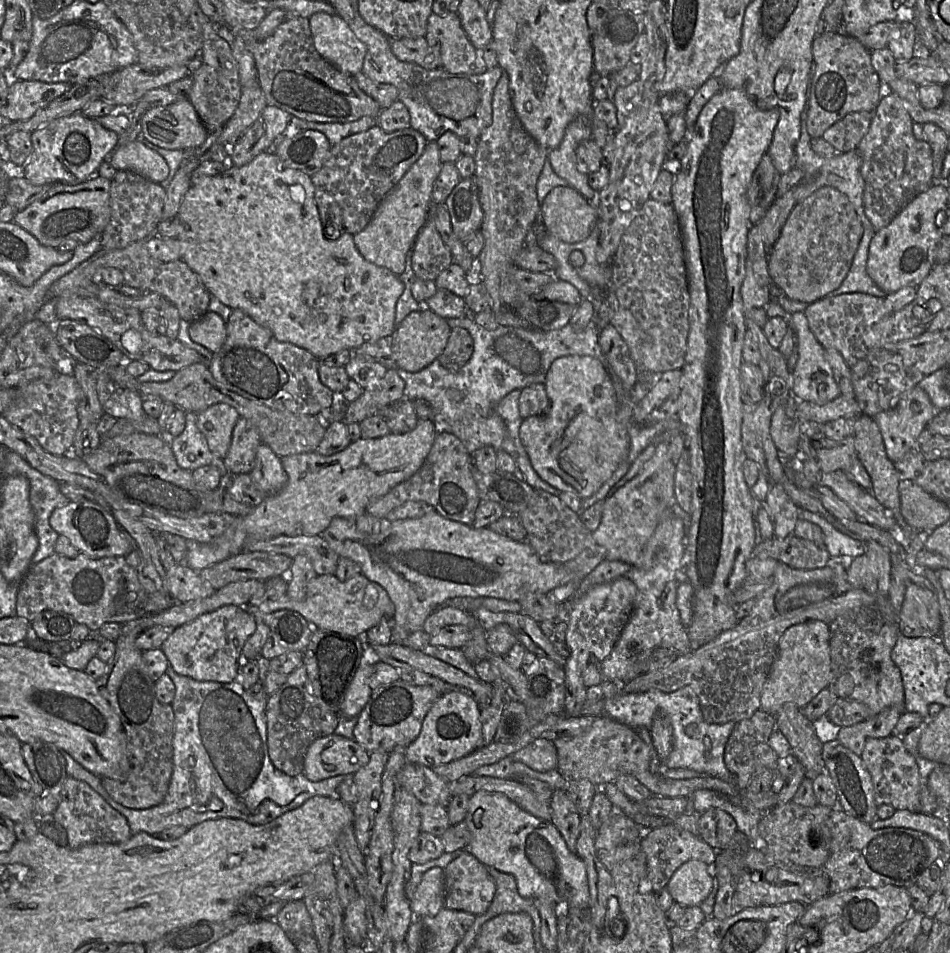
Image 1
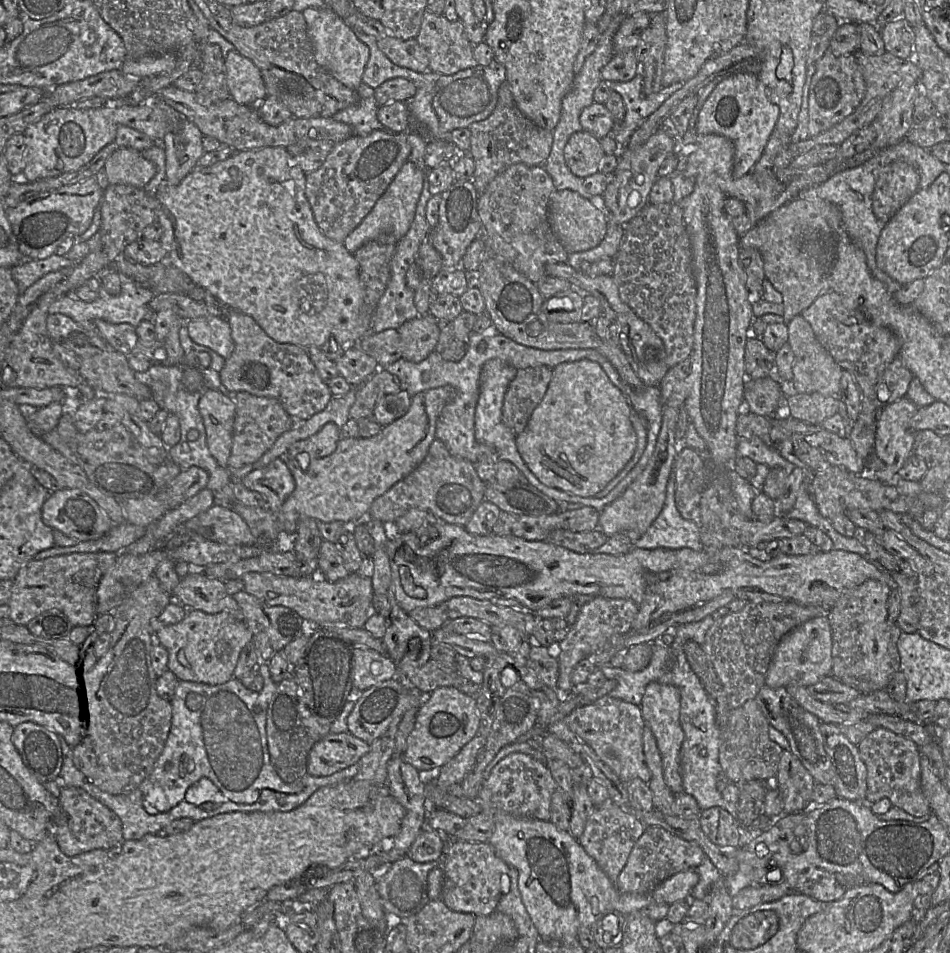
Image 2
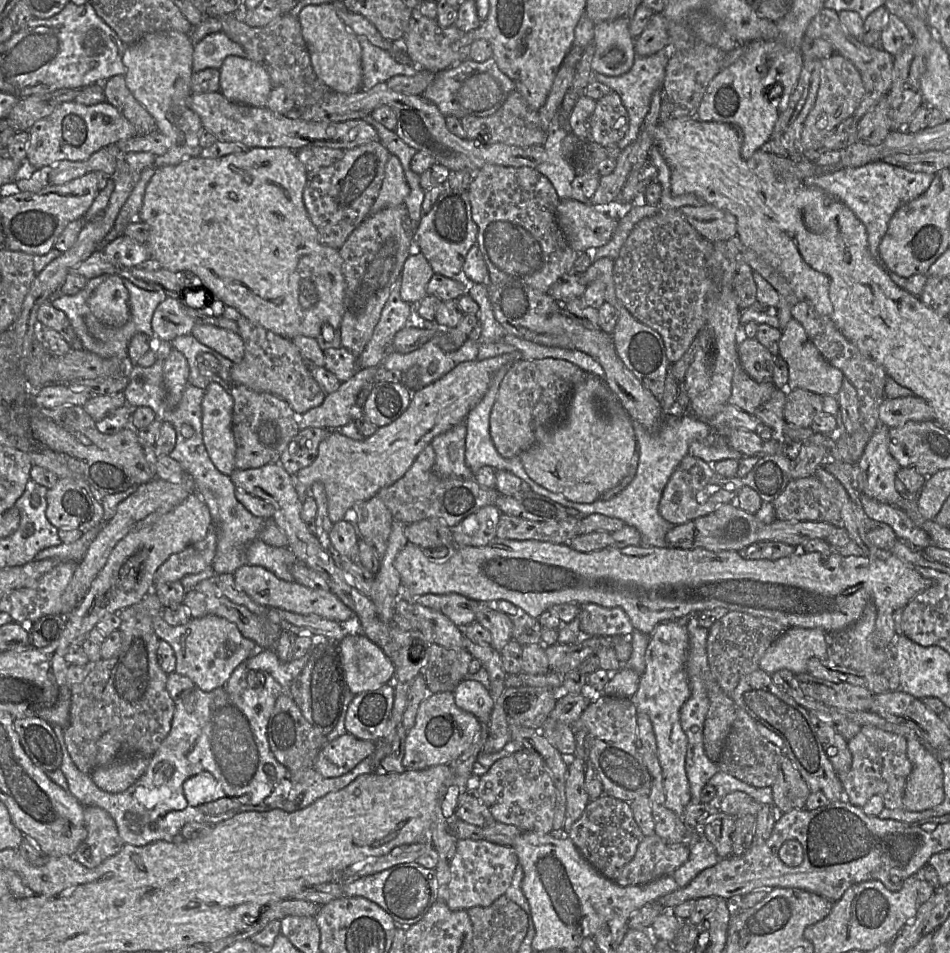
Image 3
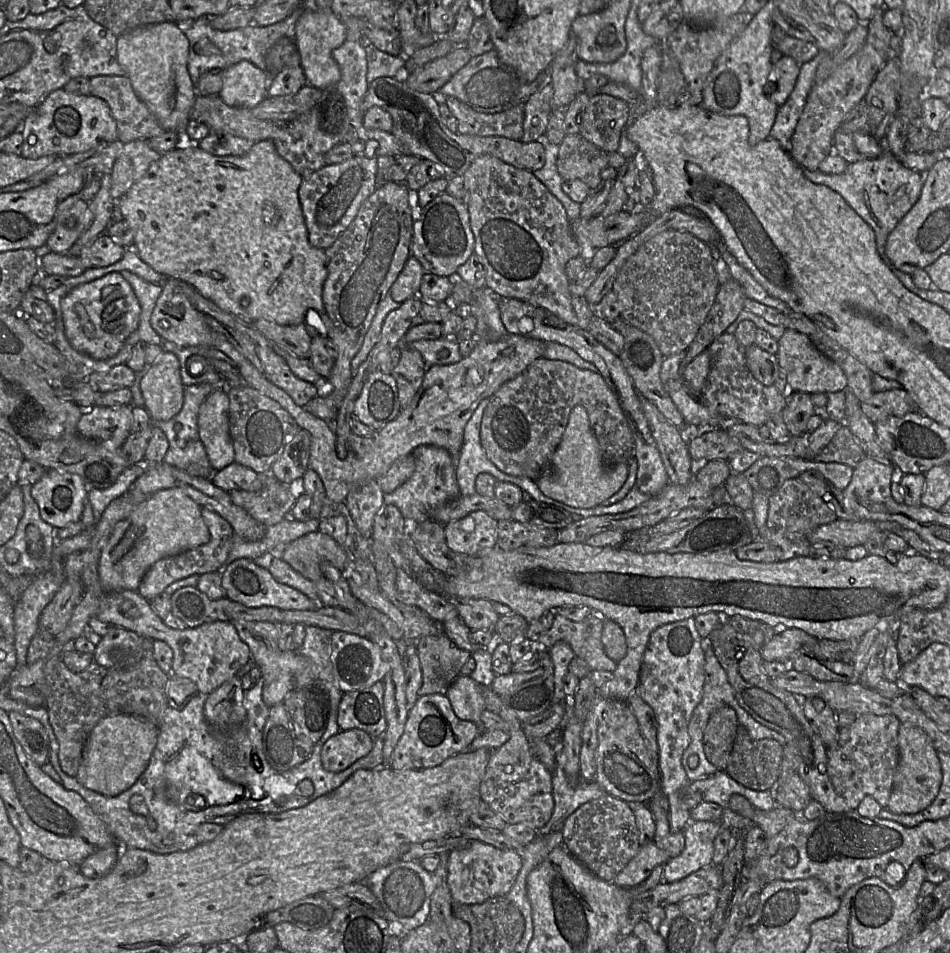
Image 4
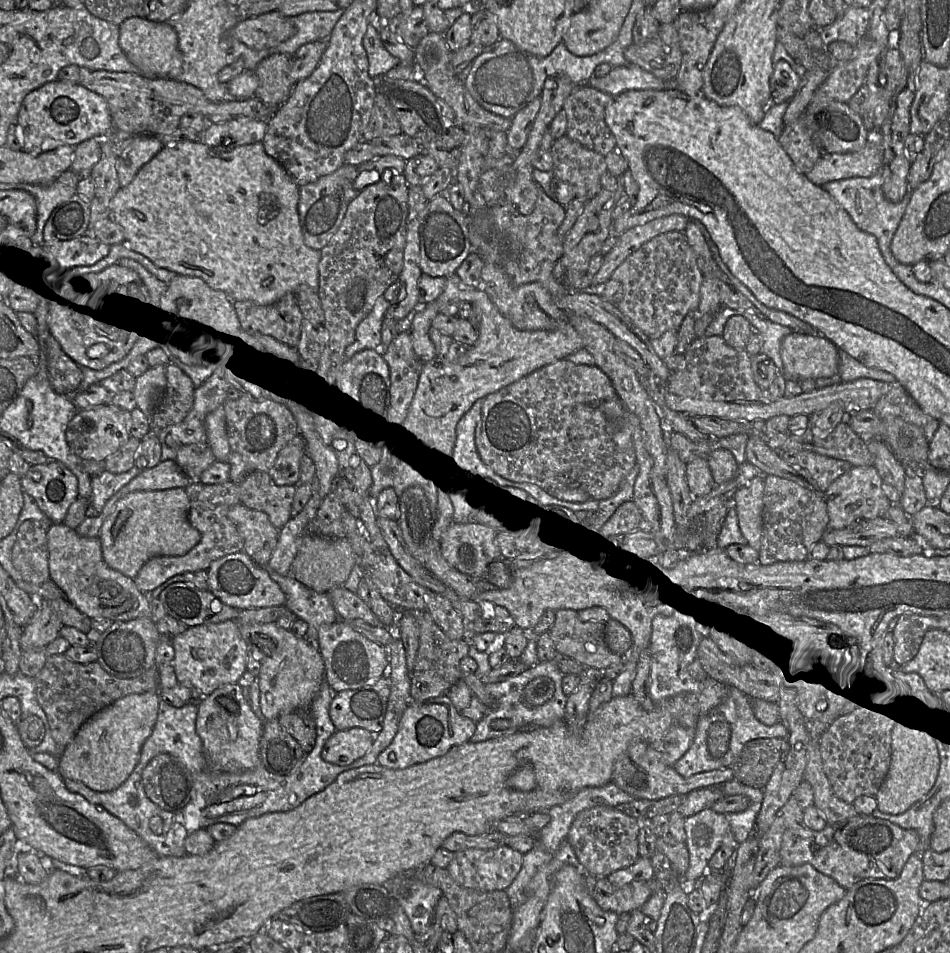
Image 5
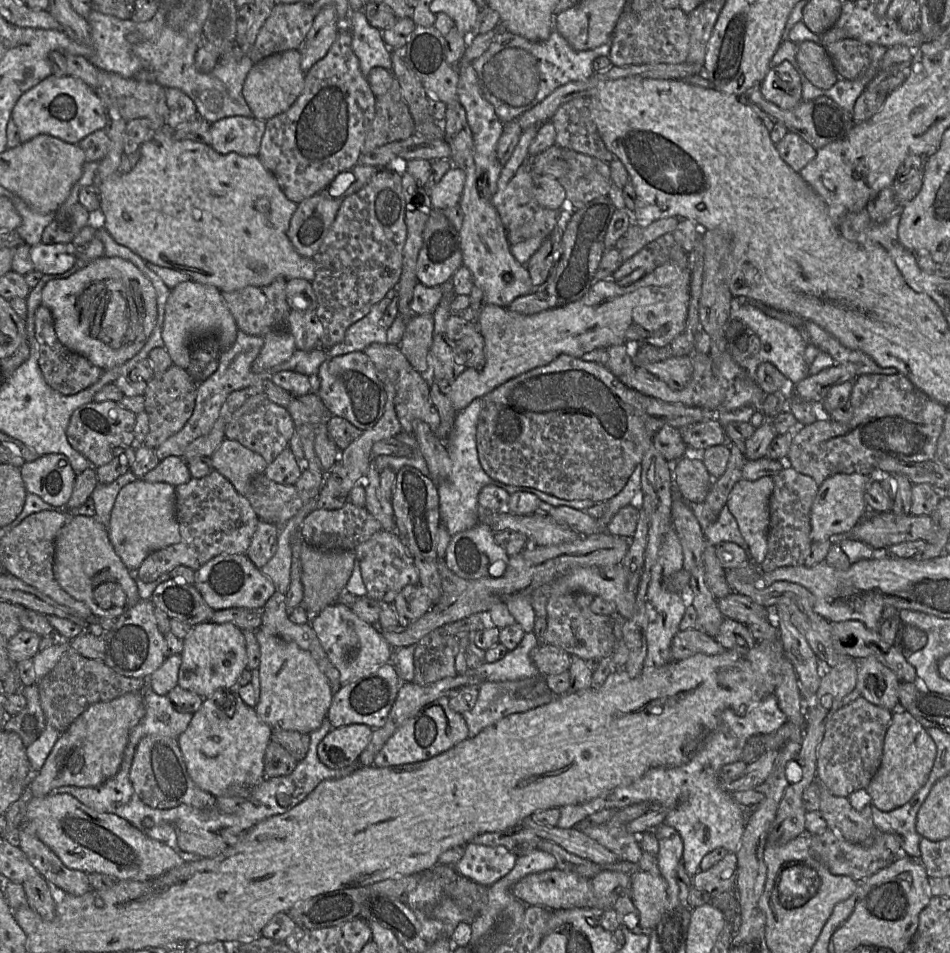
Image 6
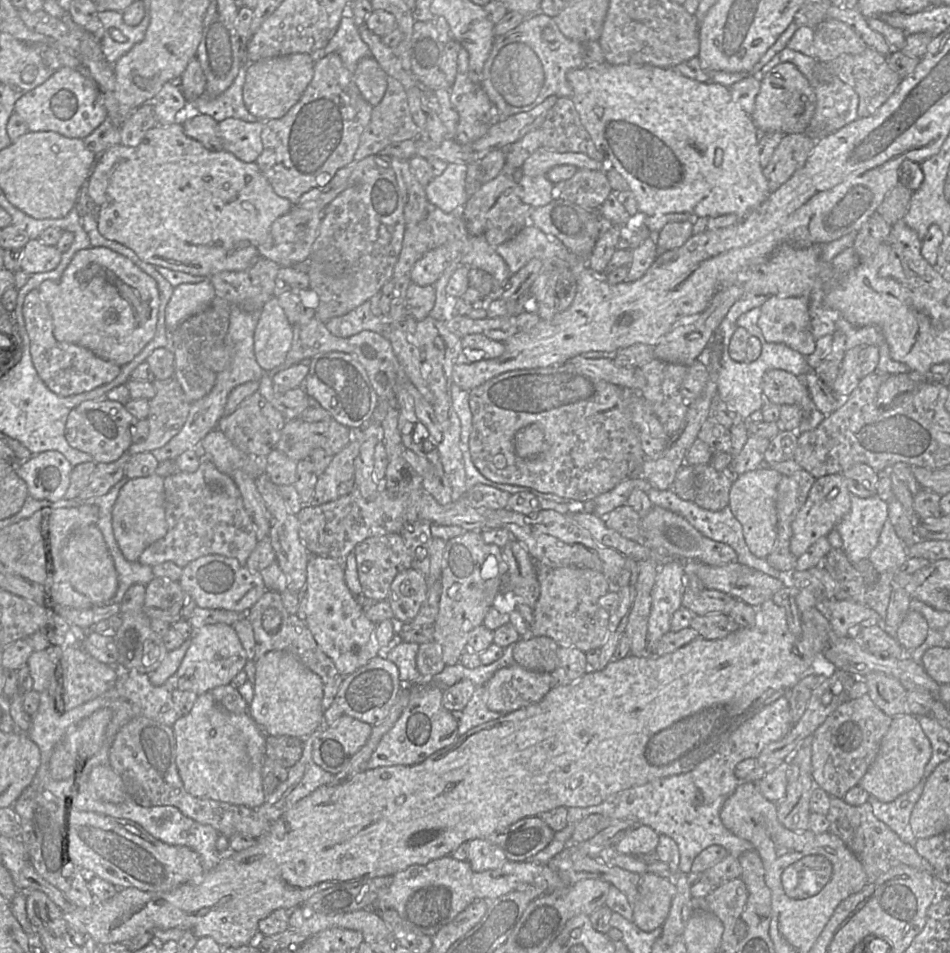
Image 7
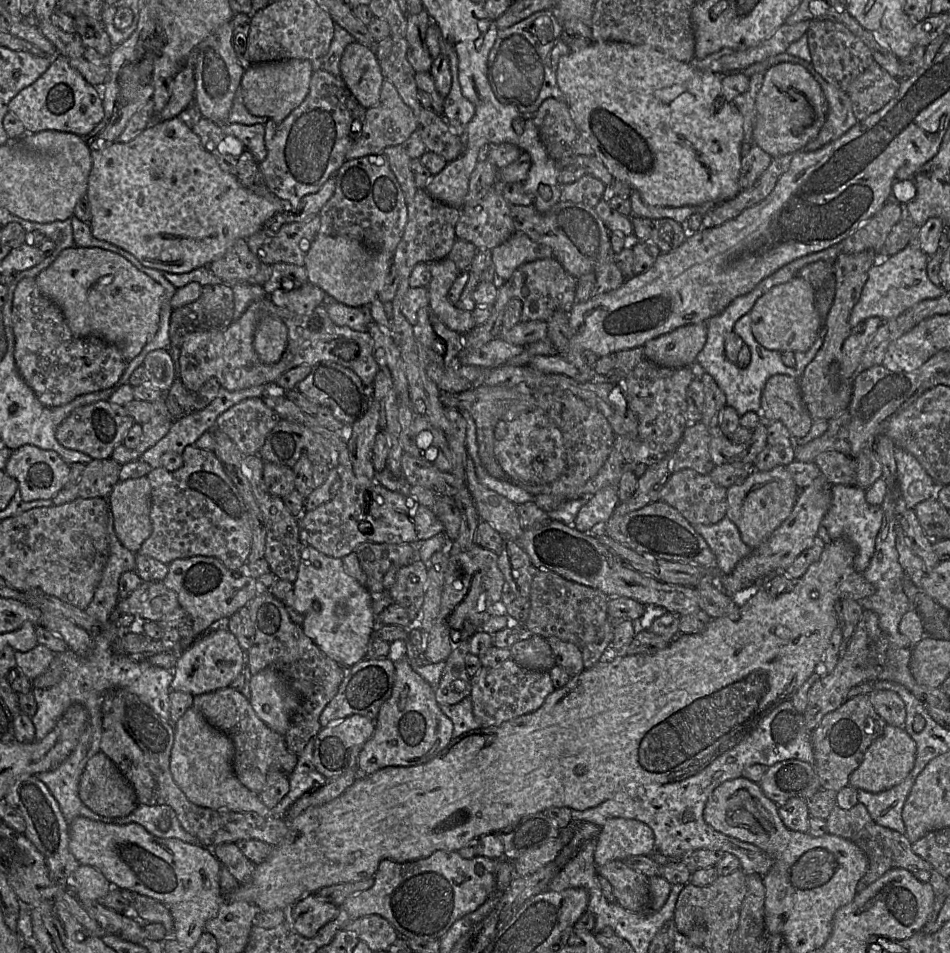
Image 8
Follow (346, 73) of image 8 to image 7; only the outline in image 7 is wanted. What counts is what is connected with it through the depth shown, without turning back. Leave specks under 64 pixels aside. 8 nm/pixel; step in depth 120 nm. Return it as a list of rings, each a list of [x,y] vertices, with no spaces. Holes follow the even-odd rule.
[[[372,56],[360,59],[352,75],[363,98],[376,106],[387,89],[387,74],[378,62]]]

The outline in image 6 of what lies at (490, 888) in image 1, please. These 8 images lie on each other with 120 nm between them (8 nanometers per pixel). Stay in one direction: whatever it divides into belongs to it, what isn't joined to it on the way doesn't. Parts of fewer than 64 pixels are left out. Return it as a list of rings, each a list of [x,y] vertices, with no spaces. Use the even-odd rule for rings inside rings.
[[[469,842],[455,869],[460,875],[488,888],[513,869],[517,858],[503,846]]]

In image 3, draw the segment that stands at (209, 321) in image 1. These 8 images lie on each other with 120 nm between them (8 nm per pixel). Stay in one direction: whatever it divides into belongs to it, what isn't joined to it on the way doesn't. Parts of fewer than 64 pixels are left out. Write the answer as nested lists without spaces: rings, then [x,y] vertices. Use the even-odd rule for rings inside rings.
[[[196,323],[191,333],[200,343],[215,350],[234,364],[244,357],[244,343],[237,332]]]

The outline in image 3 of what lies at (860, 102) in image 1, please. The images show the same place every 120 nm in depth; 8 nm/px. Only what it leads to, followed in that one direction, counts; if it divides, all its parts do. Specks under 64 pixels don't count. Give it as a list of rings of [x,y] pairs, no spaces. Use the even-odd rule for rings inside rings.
[[[837,53],[821,59],[820,85],[815,103],[810,110],[802,130],[803,152],[817,149],[823,141],[848,117],[854,116],[864,96],[864,84],[857,68]]]

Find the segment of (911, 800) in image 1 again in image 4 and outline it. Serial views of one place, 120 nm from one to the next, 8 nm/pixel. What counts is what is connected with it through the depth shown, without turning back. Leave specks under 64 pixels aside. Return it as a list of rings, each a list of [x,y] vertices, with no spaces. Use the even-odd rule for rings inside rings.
[[[861,714],[850,726],[840,728],[837,740],[826,749],[827,772],[835,791],[842,796],[850,809],[856,810],[865,796],[872,796],[886,808],[891,796],[894,775],[899,761],[898,730],[900,721],[893,715]]]

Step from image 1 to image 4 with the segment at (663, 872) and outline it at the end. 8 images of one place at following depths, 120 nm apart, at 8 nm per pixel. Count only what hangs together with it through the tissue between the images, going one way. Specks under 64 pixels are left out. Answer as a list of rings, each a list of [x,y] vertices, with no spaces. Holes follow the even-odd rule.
[[[654,842],[640,846],[638,853],[614,878],[613,883],[623,888],[636,887],[651,875],[656,866],[664,866],[670,859],[668,853]]]

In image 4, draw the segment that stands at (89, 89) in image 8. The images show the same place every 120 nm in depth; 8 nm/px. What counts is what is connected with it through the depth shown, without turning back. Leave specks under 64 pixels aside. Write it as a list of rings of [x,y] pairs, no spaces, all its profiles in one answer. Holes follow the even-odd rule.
[[[64,89],[54,90],[44,100],[42,100],[35,107],[35,109],[28,115],[28,117],[24,120],[19,131],[23,135],[23,149],[22,149],[21,155],[27,159],[37,159],[37,158],[47,156],[47,155],[67,156],[67,155],[72,155],[76,153],[82,153],[90,149],[96,148],[100,143],[106,143],[106,142],[110,142],[110,141],[118,139],[117,138],[117,124],[111,114],[111,110],[106,101],[96,96],[92,96],[92,95],[78,95],[78,94],[69,93],[65,91]]]

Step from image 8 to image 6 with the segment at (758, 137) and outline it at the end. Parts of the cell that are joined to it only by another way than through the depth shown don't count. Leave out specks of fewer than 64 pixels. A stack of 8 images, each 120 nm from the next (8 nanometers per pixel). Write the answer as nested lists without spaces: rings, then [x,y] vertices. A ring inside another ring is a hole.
[[[787,60],[769,69],[761,82],[760,91],[766,100],[785,110],[802,101],[800,76]]]

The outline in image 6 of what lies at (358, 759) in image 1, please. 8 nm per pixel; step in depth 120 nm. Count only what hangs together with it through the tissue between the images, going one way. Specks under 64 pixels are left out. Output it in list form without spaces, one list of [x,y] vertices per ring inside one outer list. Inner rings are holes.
[[[365,724],[333,728],[319,743],[317,755],[328,768],[342,769],[355,762],[367,748],[373,729]]]

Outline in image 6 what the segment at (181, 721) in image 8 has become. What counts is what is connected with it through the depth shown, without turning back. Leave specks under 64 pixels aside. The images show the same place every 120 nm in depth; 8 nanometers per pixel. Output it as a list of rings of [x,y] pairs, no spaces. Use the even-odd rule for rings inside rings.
[[[236,688],[220,689],[203,699],[186,730],[177,738],[187,772],[195,784],[214,797],[229,796],[238,790],[259,785],[265,778],[264,756],[271,741],[272,728],[262,722],[254,708],[247,706]]]

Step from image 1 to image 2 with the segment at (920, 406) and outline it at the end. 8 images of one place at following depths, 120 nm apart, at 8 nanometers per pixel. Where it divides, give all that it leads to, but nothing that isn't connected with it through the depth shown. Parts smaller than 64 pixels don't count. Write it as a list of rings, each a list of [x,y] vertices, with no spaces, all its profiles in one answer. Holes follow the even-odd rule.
[[[906,397],[886,405],[878,415],[873,455],[880,459],[884,468],[870,476],[883,484],[894,484],[898,477],[898,471],[907,459],[913,454],[914,431],[910,421],[916,414],[918,406]]]

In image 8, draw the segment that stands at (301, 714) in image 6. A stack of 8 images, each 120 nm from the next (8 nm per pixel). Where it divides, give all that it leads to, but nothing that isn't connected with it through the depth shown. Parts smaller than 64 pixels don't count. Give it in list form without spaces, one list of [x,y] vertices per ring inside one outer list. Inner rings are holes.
[[[267,667],[251,678],[250,704],[257,716],[273,731],[285,736],[291,723],[291,717],[299,705],[299,695],[294,692],[282,675],[274,668]]]

